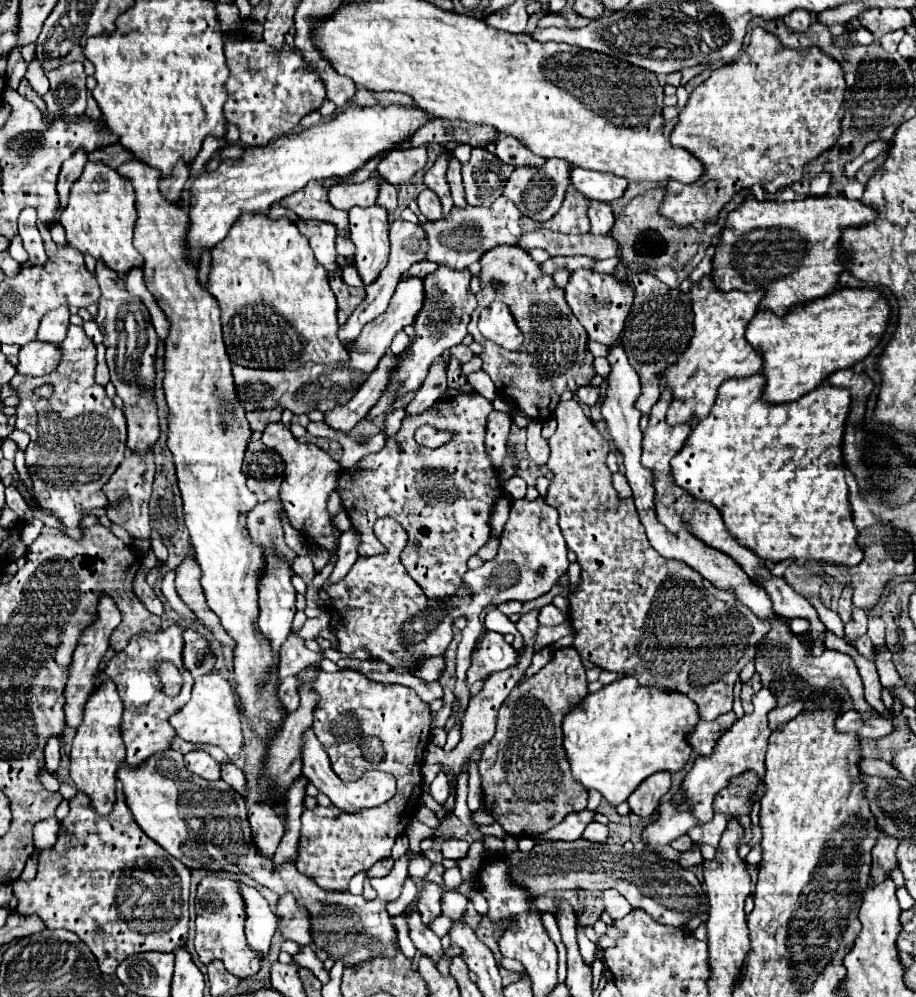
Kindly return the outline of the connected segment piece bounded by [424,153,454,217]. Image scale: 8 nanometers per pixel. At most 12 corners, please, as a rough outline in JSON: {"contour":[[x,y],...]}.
{"contour":[[444,153],[424,175],[442,201],[444,217],[454,207],[446,183],[448,155]]}

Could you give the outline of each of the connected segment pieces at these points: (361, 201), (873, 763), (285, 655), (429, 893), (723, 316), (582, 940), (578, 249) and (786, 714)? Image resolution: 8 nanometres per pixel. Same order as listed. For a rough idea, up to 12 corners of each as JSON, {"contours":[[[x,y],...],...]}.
{"contours":[[[380,179],[340,183],[328,189],[340,209],[370,207]],[[862,759],[860,769],[870,777],[900,775],[882,759]],[[290,633],[280,647],[278,675],[298,675],[320,655]],[[424,881],[422,923],[428,927],[442,913],[442,887]],[[690,289],[694,339],[662,375],[668,423],[700,421],[720,383],[760,373],[744,331],[764,293]],[[578,929],[578,945],[582,959],[592,965],[596,945]],[[550,229],[522,235],[522,249],[610,259],[610,235],[562,235]],[[802,699],[770,711],[772,729],[784,721],[796,717],[804,709]]]}

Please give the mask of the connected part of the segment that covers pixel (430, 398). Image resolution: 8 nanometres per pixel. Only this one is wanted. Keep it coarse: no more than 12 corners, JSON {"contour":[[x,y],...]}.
{"contour":[[432,363],[426,381],[406,407],[408,415],[430,409],[446,391],[446,363]]}

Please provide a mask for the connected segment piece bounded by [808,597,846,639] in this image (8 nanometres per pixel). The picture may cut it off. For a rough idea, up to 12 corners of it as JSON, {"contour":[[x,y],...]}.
{"contour":[[810,597],[810,605],[816,609],[820,621],[830,633],[846,639],[844,623],[838,613],[820,601]]}

